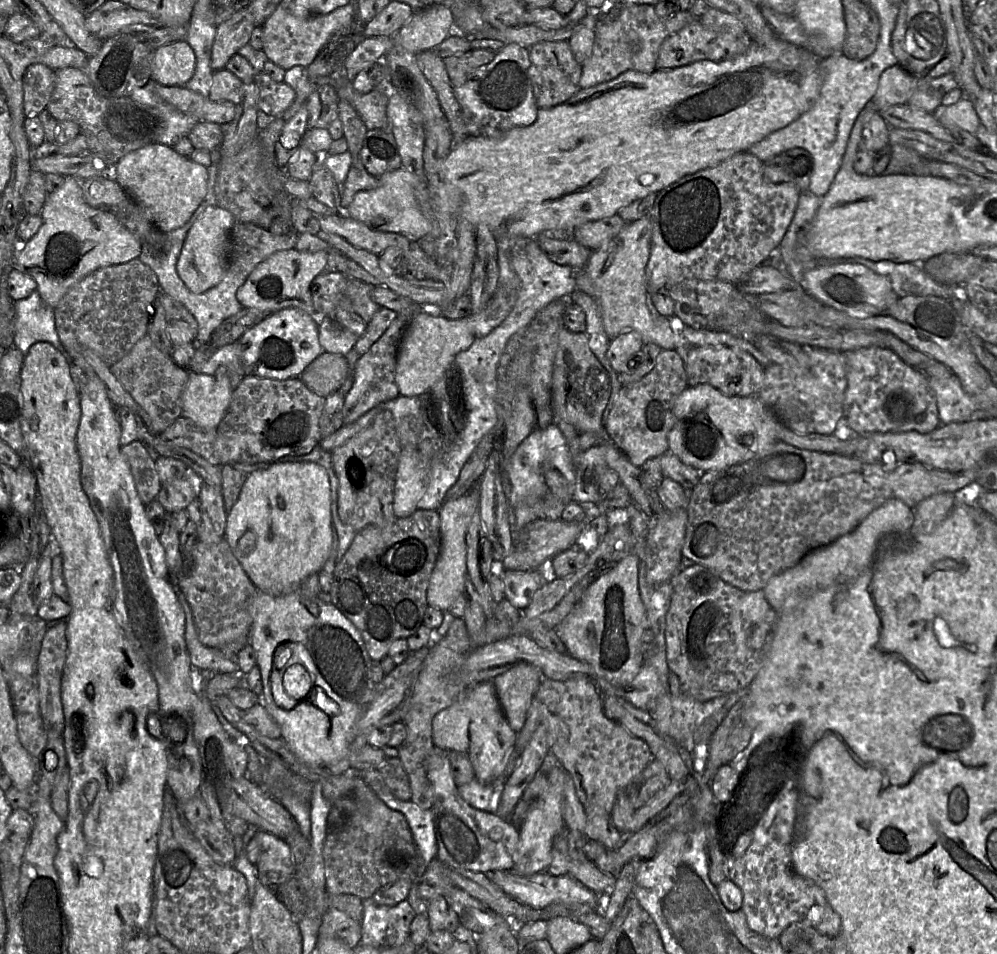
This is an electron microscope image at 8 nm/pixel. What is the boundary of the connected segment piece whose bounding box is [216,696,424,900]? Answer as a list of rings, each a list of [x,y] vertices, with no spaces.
[[[227,696],[216,698],[216,702],[225,718],[248,737],[248,743],[265,761],[270,758],[279,758],[295,773],[312,783],[321,783],[322,787],[325,788],[325,797],[331,802],[327,820],[327,835],[323,847],[326,891],[328,893],[350,894],[365,900],[372,897],[376,891],[387,884],[401,878],[417,878],[422,873],[424,869],[405,816],[401,812],[389,808],[372,788],[359,777],[358,771],[349,769],[341,774],[333,774],[326,767],[308,765],[297,758],[281,737],[263,736],[252,725],[248,724],[243,719],[243,711],[235,707]]]

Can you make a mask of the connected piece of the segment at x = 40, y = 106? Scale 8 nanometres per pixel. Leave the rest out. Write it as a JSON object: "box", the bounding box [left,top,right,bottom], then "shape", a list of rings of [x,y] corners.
{"box":[23,64,56,117],"shape":[[[45,64],[29,66],[23,76],[23,109],[26,117],[38,116],[49,104],[56,71]]]}

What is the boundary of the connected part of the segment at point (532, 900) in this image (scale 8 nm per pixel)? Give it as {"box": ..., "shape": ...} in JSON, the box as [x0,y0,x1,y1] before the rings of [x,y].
{"box":[485,870,600,908],"shape":[[[495,870],[485,874],[506,894],[534,908],[543,908],[553,903],[565,905],[587,904],[596,907],[600,905],[600,897],[570,875],[553,876],[545,872],[531,876],[521,876],[507,870]]]}

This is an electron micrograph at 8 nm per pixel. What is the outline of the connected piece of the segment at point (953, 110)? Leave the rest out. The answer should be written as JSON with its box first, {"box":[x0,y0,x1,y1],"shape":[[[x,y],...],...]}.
{"box":[933,98,980,134],"shape":[[[966,98],[949,106],[940,105],[933,114],[945,129],[958,127],[975,134],[980,124],[973,104]]]}

